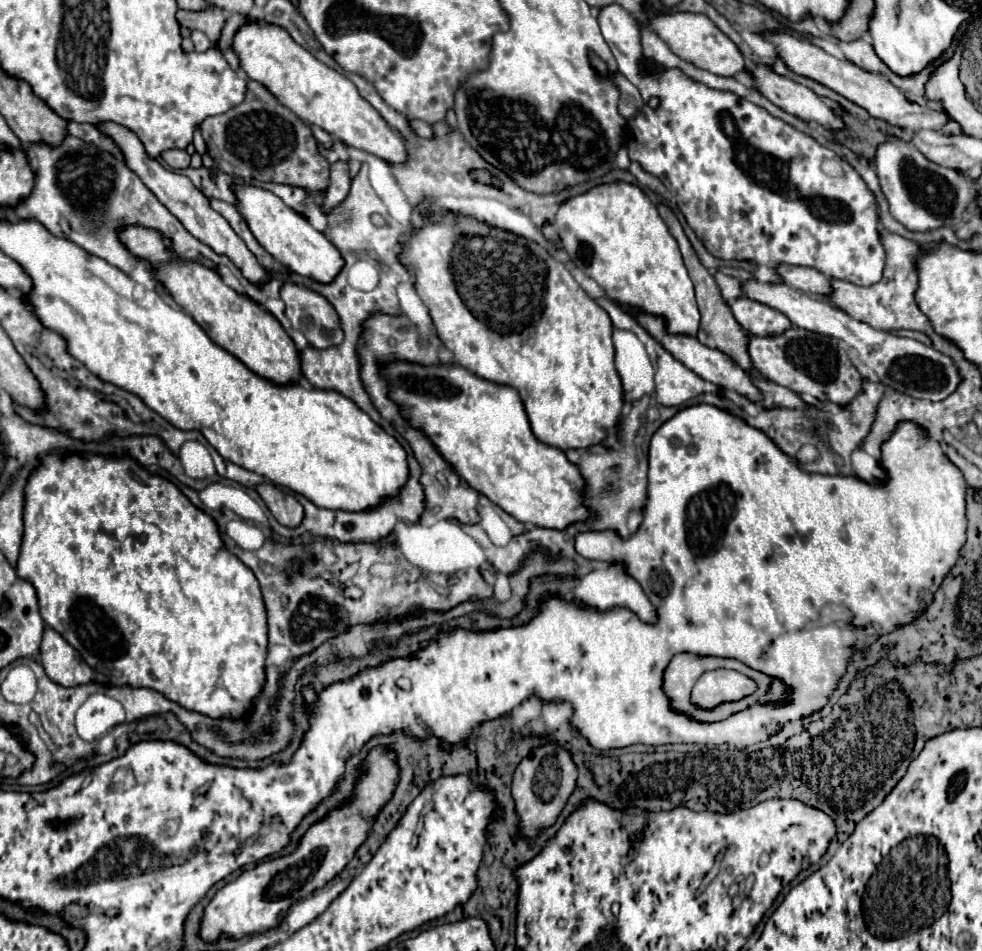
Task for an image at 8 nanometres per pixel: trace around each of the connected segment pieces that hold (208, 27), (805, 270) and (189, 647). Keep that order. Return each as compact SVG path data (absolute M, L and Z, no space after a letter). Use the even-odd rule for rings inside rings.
M220 9L198 11L198 13L192 13L192 11L178 11L178 13L176 13L176 19L178 19L178 23L180 23L182 27L198 29L198 31L206 33L212 43L218 41L220 29L222 29L222 25L224 25L224 21L226 21Z
M780 265L776 267L776 273L780 275L780 279L796 289L802 289L804 293L810 295L830 295L832 287L830 287L830 279L820 275L816 269L812 267L792 267L792 265Z
M50 451L40 457L38 467L30 473L28 483L24 487L24 537L20 545L16 575L32 583L44 623L58 631L82 655L82 659L96 673L104 675L112 685L148 687L160 691L164 697L176 701L178 705L190 711L198 711L210 717L244 717L252 701L262 691L264 661L268 655L268 625L260 585L254 573L236 555L228 553L220 537L218 523L208 513L194 507L190 499L182 495L182 491L174 483L160 475L150 475L138 461L130 457L84 457L76 453L62 457L56 451Z

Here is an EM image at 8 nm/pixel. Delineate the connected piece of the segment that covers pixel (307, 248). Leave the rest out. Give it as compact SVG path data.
M244 183L234 187L234 195L238 201L236 207L248 223L252 235L280 265L320 283L330 283L340 273L344 265L340 251L320 231L316 231L300 213L284 205L284 201L276 197L272 191Z

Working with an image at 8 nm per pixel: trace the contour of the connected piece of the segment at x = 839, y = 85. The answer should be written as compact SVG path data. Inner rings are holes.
M766 33L764 35L770 43L774 43L780 51L780 57L782 61L798 75L804 75L804 77L810 77L826 87L830 87L832 91L840 93L842 97L850 99L852 103L864 107L872 117L876 119L884 119L886 123L890 125L900 125L900 127L908 127L912 131L918 131L918 129L934 129L934 131L940 131L944 135L960 135L962 129L958 123L954 123L944 111L928 111L926 107L918 105L918 103L910 103L904 99L904 95L890 83L882 81L880 77L860 69L858 65L854 63L848 63L848 61L842 61L842 59L836 59L832 55L828 55L824 49L816 47L814 43L810 41L800 41L788 33Z

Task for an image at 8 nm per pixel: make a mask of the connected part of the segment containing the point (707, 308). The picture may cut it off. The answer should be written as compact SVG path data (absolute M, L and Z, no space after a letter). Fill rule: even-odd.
M658 205L658 211L660 211L660 217L664 219L664 223L668 225L672 237L674 237L674 239L678 241L678 245L680 245L680 253L682 253L682 257L684 257L684 265L686 265L688 275L690 275L690 279L692 279L692 283L694 283L694 289L696 289L696 303L698 303L698 311L700 311L700 329L698 329L698 335L696 335L698 341L704 343L704 345L708 345L708 347L712 347L712 349L718 349L718 351L726 353L726 355L728 355L730 359L734 359L742 369L752 371L756 377L760 377L760 373L754 369L754 365L752 365L752 361L750 361L750 357L748 357L748 335L746 335L746 331L736 323L736 319L734 319L728 303L726 303L726 301L722 299L722 295L720 295L720 289L718 289L718 285L716 285L714 277L708 273L708 269L706 269L706 267L700 263L700 259L696 257L696 253L694 253L694 249L692 249L692 245L690 245L690 241L688 241L688 237L686 237L686 233L684 233L680 221L678 221L676 215L672 213L672 209L666 207L666 205Z

